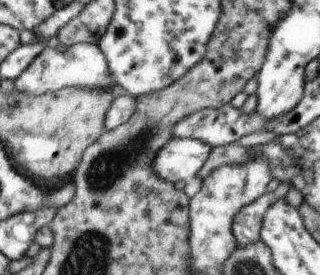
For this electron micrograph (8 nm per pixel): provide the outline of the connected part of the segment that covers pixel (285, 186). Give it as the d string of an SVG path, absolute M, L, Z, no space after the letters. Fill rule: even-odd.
M281 181L276 190L265 193L237 212L232 226L237 246L249 246L261 241L260 230L265 212L273 202L284 198L291 187L289 181Z

